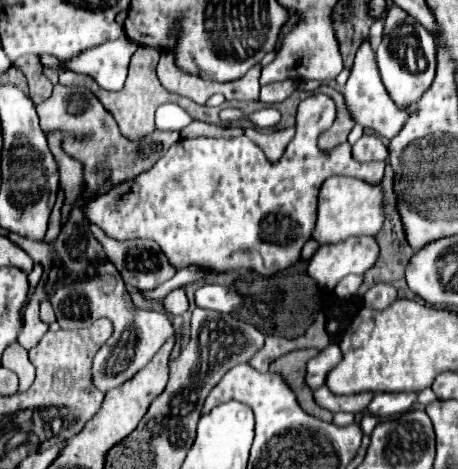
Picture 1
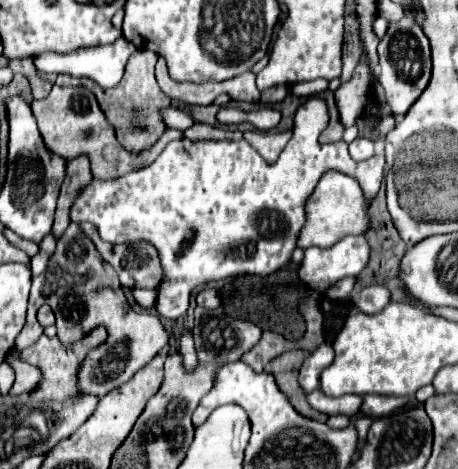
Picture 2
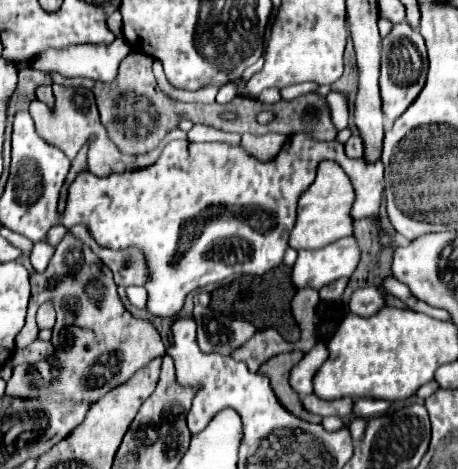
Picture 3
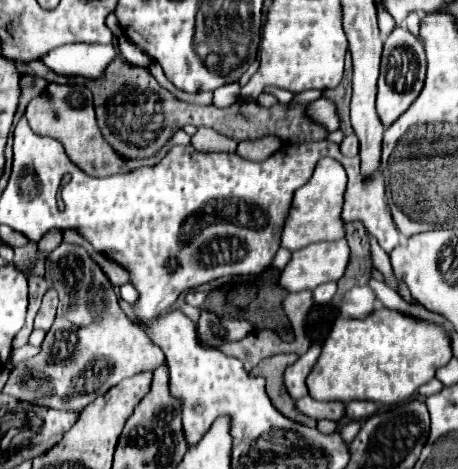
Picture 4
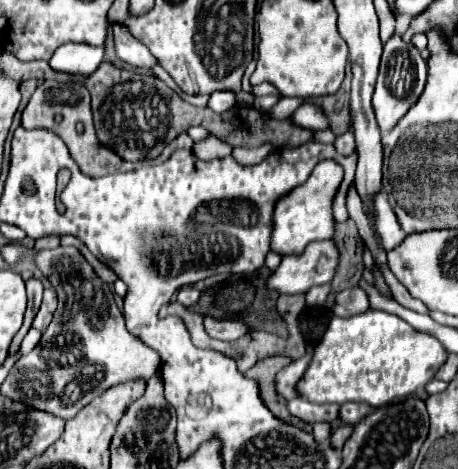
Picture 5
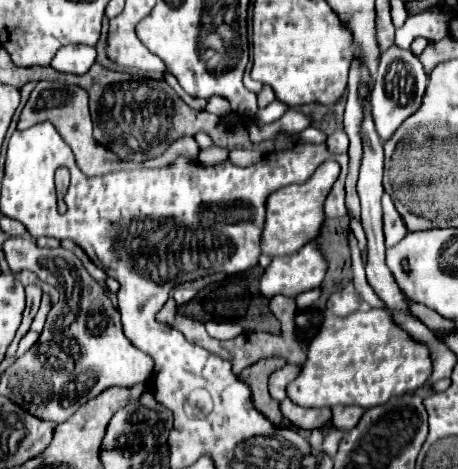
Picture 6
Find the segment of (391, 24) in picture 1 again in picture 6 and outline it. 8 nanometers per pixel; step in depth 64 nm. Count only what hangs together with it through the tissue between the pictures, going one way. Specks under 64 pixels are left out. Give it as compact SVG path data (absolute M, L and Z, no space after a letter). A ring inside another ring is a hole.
M390 46L382 58L380 58L380 68L376 72L376 84L372 88L372 118L376 124L376 132L382 140L392 138L392 134L400 128L400 124L412 116L420 104L422 96L426 92L428 76L420 64L420 60L410 52L410 50L400 50L396 46Z

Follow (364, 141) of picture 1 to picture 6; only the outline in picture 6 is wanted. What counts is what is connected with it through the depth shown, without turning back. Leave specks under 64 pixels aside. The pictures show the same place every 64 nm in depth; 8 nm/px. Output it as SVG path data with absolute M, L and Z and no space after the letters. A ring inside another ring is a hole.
M344 130L330 132L328 138L326 138L326 146L334 154L346 154L348 152L348 136L346 136L346 132Z

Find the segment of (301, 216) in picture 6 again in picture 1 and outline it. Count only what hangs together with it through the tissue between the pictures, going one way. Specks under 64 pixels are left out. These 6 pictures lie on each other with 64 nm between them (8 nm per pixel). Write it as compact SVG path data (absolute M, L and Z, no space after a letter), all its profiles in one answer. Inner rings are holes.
M330 176L320 186L316 226L310 234L310 240L318 244L336 244L348 236L364 236L364 234L374 236L382 228L382 222L384 214L380 186L370 186L358 178Z

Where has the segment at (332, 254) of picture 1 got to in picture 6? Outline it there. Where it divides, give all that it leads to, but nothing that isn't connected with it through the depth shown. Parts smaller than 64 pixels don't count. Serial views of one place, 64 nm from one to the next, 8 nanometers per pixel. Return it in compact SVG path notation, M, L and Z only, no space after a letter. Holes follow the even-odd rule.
M306 244L290 256L272 258L260 278L260 294L270 298L276 294L298 296L300 292L318 288L326 272L326 260L314 244Z

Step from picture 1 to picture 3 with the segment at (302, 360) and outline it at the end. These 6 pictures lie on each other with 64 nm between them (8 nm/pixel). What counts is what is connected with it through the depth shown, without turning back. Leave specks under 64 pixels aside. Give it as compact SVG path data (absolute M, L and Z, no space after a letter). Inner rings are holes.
M302 352L278 354L278 356L270 358L268 362L264 362L264 364L258 368L258 372L270 378L270 386L272 386L278 402L280 402L290 414L294 414L294 416L298 416L298 418L302 418L302 420L306 420L306 422L318 424L322 418L316 416L316 414L306 412L306 410L302 408L302 404L300 404L300 398L296 396L296 392L292 392L292 388L290 388L290 384L288 384L288 372L290 372L290 368L292 368L294 364L300 362L302 356L304 356Z

